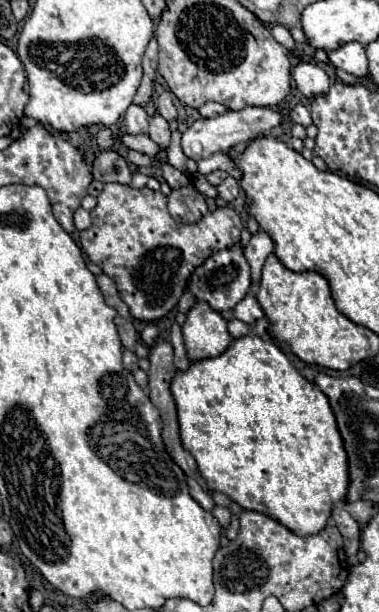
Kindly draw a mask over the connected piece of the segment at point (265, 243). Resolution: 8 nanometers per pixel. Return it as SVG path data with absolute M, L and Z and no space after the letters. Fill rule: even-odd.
M258 231L252 235L252 239L248 241L248 245L244 247L246 259L252 267L252 281L258 285L260 283L260 273L264 267L266 257L274 251L274 241L270 239L270 235L266 231Z

